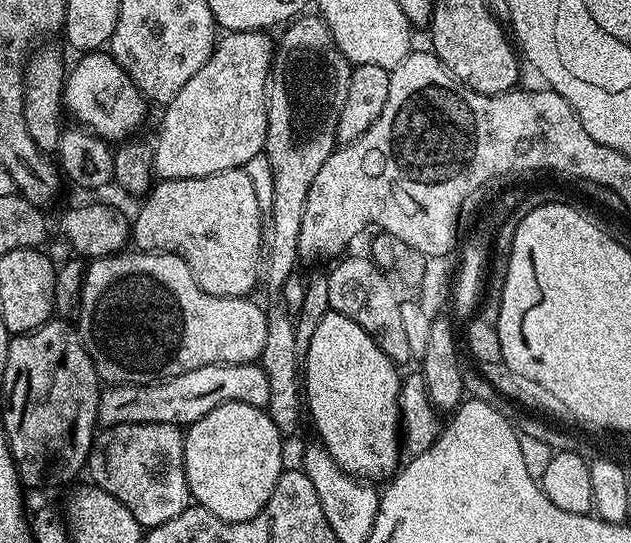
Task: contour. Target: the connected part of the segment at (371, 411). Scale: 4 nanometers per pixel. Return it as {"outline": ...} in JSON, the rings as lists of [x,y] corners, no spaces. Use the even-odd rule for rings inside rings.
{"outline":[[[327,312],[321,323],[317,326],[317,331],[313,334],[313,341],[309,346],[308,357],[305,364],[305,409],[311,412],[311,421],[315,424],[315,429],[319,432],[318,440],[329,451],[329,455],[333,455],[335,462],[339,464],[346,473],[350,473],[352,477],[360,479],[375,479],[371,477],[383,477],[387,479],[392,476],[400,468],[399,453],[401,454],[401,418],[399,416],[399,395],[401,386],[399,386],[399,373],[396,362],[389,359],[389,355],[385,355],[385,351],[381,351],[381,347],[377,347],[377,343],[373,343],[373,339],[361,327],[357,327],[357,323],[353,323],[353,319],[345,319],[345,315],[340,313]]]}

